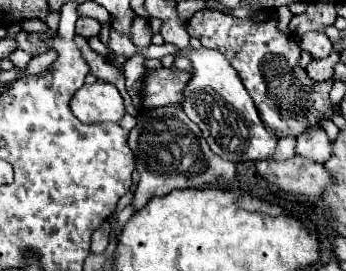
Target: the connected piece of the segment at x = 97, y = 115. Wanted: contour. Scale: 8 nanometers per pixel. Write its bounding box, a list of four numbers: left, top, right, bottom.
[71,83,125,123]

